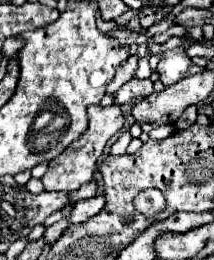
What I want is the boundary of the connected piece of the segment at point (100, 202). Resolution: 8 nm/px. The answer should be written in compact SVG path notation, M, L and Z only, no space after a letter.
M94 196L90 200L80 200L72 206L72 212L70 212L70 220L72 224L82 224L86 222L88 218L96 216L106 204L106 198L104 196Z

